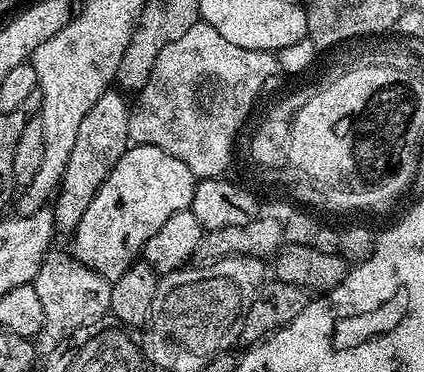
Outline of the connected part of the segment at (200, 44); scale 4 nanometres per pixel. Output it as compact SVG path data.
M200 20L156 56L148 84L137 91L138 99L129 107L129 141L155 146L184 160L195 179L223 177L230 158L235 157L237 129L247 115L247 106L254 101L262 79L276 68L278 59L271 51L240 48Z

